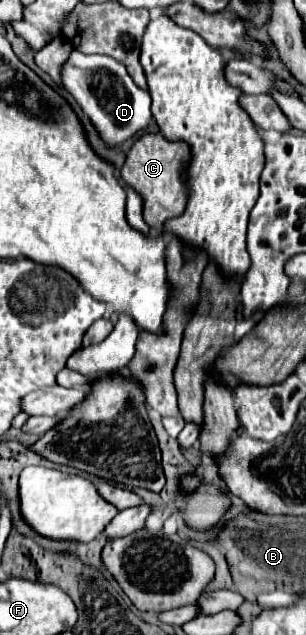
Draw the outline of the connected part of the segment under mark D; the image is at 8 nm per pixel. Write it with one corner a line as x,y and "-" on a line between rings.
72,49
70,57
60,69
60,77
64,87
74,95
82,111
90,117
108,145
120,145
140,129
148,127
152,117
150,93
140,89
128,75
126,67
116,59
106,55
86,55
78,49

